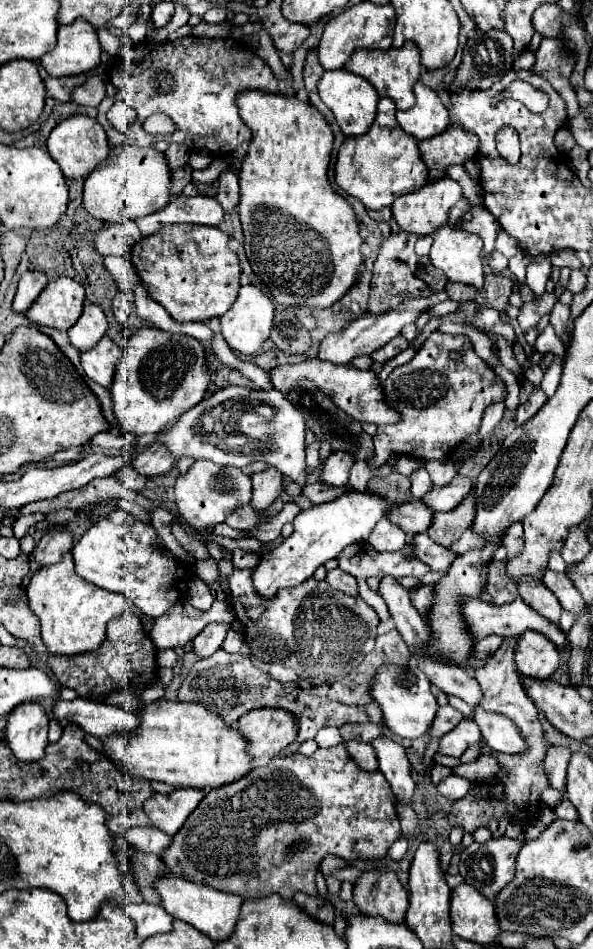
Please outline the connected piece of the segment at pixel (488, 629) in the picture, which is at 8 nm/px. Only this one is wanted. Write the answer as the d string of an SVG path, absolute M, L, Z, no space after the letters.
M469 597L469 599L463 601L463 617L467 619L471 635L475 639L483 639L491 633L505 635L505 637L515 637L515 635L521 635L525 629L533 629L533 631L539 631L539 633L547 635L547 639L551 639L557 647L567 647L569 645L567 635L559 629L559 625L555 625L549 619L545 619L543 615L535 613L521 597L515 597L515 601L505 603L505 605L491 605L491 603L485 603L481 599L471 599Z

